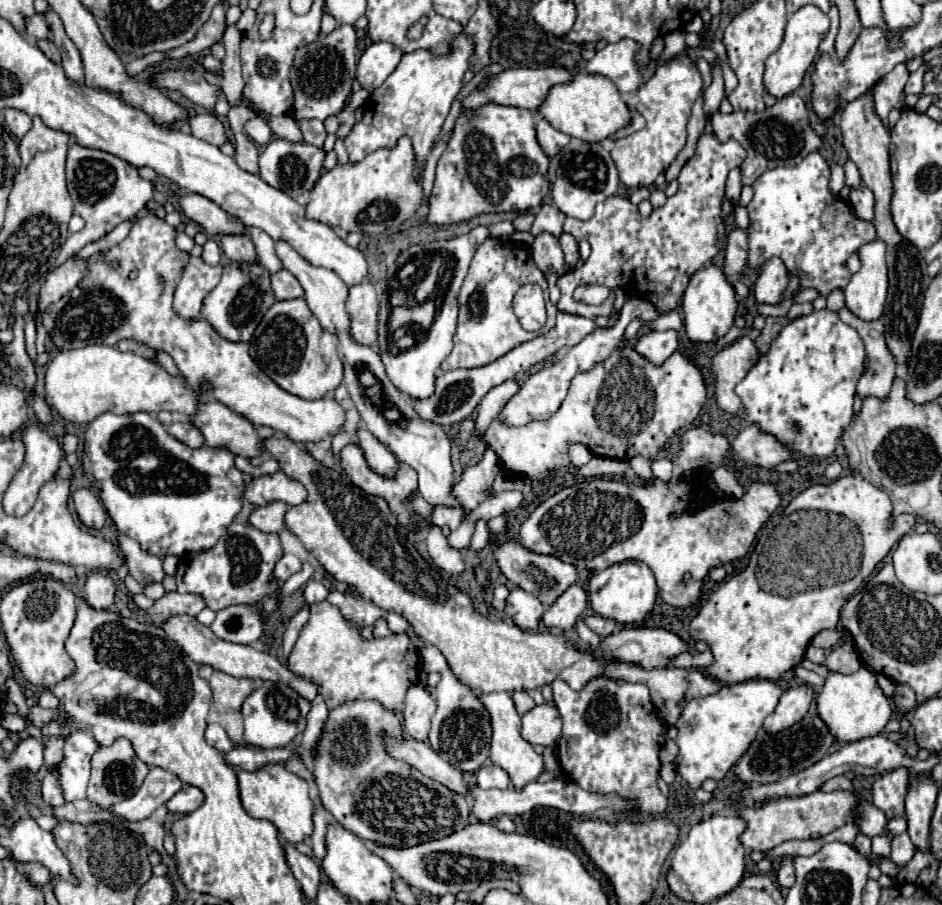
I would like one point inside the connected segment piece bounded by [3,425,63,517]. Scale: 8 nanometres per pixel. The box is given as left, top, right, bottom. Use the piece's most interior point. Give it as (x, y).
(43, 456)

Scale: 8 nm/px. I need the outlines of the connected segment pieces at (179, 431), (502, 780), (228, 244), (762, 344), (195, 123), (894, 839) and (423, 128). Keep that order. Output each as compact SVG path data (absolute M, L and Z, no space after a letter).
M185 421L185 423L173 423L173 425L169 427L169 433L171 433L177 441L185 443L185 445L191 447L191 449L203 447L203 435L201 435L201 431L199 431L195 425L191 425L189 421Z
M487 765L477 771L477 785L483 789L507 789L511 783L509 775L499 765Z
M223 235L223 237L219 237L219 241L221 241L223 253L231 261L241 263L241 265L257 263L255 245L253 245L253 241L249 237L245 237L245 235Z
M769 317L767 323L765 323L765 327L763 327L763 331L761 331L761 337L755 341L757 347L759 347L759 351L767 351L771 339L775 339L775 335L777 335L787 323L789 323L789 321L787 321L785 317Z
M199 113L197 117L189 119L189 125L191 125L191 135L195 135L197 139L203 139L215 147L221 147L229 141L223 123L211 113Z
M907 833L901 835L891 835L891 861L897 863L899 867L907 865L911 861L911 857L915 855L915 845L911 843Z
M461 35L453 43L453 51L445 57L435 57L429 51L415 51L401 57L395 71L385 79L385 83L371 93L373 115L369 125L355 125L351 135L345 139L345 149L349 153L349 163L359 163L365 155L377 149L393 149L401 137L409 137L413 141L415 167L413 177L421 179L427 155L449 115L451 103L457 97L463 85L463 73L469 69L469 55L473 51L473 43L469 37Z

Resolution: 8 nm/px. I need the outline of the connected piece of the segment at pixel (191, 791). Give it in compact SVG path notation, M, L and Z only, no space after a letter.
M185 785L177 795L173 795L167 801L167 809L173 813L191 813L195 809L199 809L205 801L205 795L199 787L193 785Z

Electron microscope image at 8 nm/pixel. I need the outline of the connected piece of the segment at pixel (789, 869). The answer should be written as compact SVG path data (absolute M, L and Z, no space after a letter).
M783 861L779 871L777 871L777 883L781 887L791 887L795 883L795 869L791 861Z

